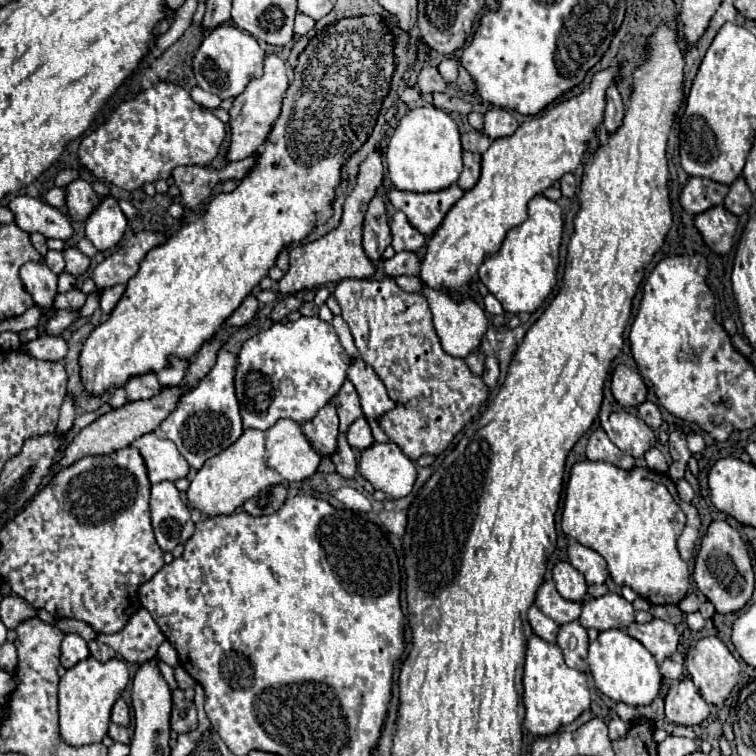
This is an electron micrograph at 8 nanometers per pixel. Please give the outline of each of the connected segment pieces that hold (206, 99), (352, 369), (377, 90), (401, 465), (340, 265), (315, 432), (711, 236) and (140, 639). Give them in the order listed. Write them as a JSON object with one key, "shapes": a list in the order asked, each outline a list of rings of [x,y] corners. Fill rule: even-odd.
{"shapes":[[[[194,86],[192,88],[192,92],[190,92],[190,96],[192,96],[192,100],[196,102],[196,104],[200,104],[200,106],[204,106],[204,108],[218,108],[220,106],[220,98],[216,96],[216,94],[210,94],[210,92],[206,92],[206,90],[202,90],[200,86]]],[[[352,360],[348,366],[348,380],[354,384],[360,404],[366,418],[378,420],[394,408],[394,402],[388,398],[384,384],[376,372],[364,360]]],[[[370,14],[370,16],[340,18],[338,22],[326,26],[320,32],[316,32],[316,36],[308,42],[308,46],[304,48],[304,52],[296,60],[294,80],[290,82],[290,86],[288,86],[288,90],[284,92],[284,98],[282,98],[282,112],[276,118],[276,122],[272,124],[266,142],[256,152],[256,162],[250,168],[250,172],[236,184],[236,188],[232,192],[222,192],[222,194],[214,196],[210,200],[210,204],[206,204],[206,208],[204,208],[204,212],[202,212],[202,216],[198,220],[184,224],[176,234],[168,236],[166,242],[162,242],[158,248],[152,248],[144,256],[144,260],[140,262],[138,274],[128,280],[126,292],[120,298],[120,302],[116,304],[116,308],[112,310],[110,318],[106,322],[102,322],[100,326],[96,326],[94,332],[84,342],[84,348],[82,348],[82,354],[80,354],[80,366],[82,366],[82,382],[84,382],[84,386],[86,386],[88,392],[102,394],[108,388],[124,386],[130,376],[138,376],[138,374],[146,374],[146,372],[160,372],[162,368],[168,366],[168,360],[166,360],[168,354],[178,356],[178,358],[192,358],[200,350],[200,346],[204,342],[208,342],[216,334],[216,330],[226,322],[226,318],[242,304],[242,300],[252,292],[252,288],[258,286],[258,282],[268,274],[268,270],[274,266],[274,262],[276,262],[278,254],[282,252],[282,248],[288,246],[292,240],[306,238],[318,224],[324,224],[332,216],[332,202],[336,198],[336,188],[342,182],[344,164],[348,162],[348,158],[354,152],[358,152],[362,148],[362,144],[372,134],[372,128],[374,128],[376,118],[378,118],[380,108],[382,108],[382,100],[390,92],[392,74],[394,74],[394,36],[388,30],[388,26],[384,24],[382,16]]],[[[372,444],[360,456],[360,474],[390,498],[404,498],[416,482],[416,464],[394,444]]],[[[374,152],[360,166],[358,184],[352,190],[352,194],[346,198],[340,226],[316,242],[290,248],[290,268],[278,280],[280,294],[296,294],[308,288],[338,284],[340,280],[346,280],[346,278],[370,278],[374,274],[374,266],[362,248],[362,222],[364,222],[364,212],[376,194],[376,188],[382,184],[382,176],[384,176],[382,158],[380,158],[380,152]]],[[[326,404],[310,422],[302,424],[304,436],[322,456],[332,456],[338,448],[338,416],[334,404]]],[[[714,206],[694,218],[704,242],[718,254],[728,254],[734,246],[738,218],[724,206]]],[[[140,608],[128,620],[124,630],[116,634],[98,634],[96,640],[114,648],[116,654],[120,654],[126,662],[142,664],[156,654],[156,648],[166,640],[166,636],[154,622],[154,618],[144,608]]]]}

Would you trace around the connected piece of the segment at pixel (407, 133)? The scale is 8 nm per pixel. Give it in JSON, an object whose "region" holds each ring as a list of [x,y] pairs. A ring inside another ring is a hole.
{"region":[[[426,104],[408,110],[398,122],[386,148],[388,178],[398,190],[436,192],[452,186],[462,172],[462,144],[458,124],[440,108]]]}

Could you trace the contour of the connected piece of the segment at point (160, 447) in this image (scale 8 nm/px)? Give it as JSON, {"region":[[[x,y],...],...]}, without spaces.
{"region":[[[144,434],[130,446],[134,446],[144,458],[150,484],[158,484],[164,480],[174,482],[178,478],[186,478],[190,472],[190,466],[186,464],[184,456],[170,440],[160,440],[154,434]]]}

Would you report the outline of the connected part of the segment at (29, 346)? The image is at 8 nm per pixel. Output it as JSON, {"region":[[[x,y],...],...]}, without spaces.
{"region":[[[40,334],[36,340],[32,342],[24,342],[24,352],[34,356],[36,360],[62,360],[68,352],[66,342],[60,336],[44,336]]]}

